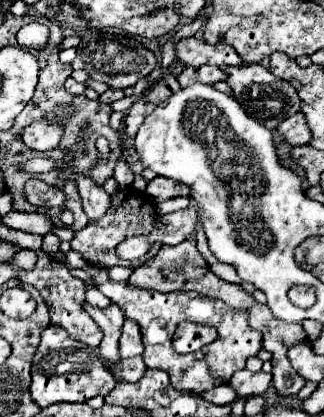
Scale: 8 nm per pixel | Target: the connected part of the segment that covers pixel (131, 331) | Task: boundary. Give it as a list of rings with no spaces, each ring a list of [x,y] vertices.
[[[126,320],[124,328],[122,328],[122,338],[120,338],[120,356],[130,358],[130,356],[136,356],[142,352],[144,352],[144,346],[142,346],[140,326],[138,326],[138,322]]]

